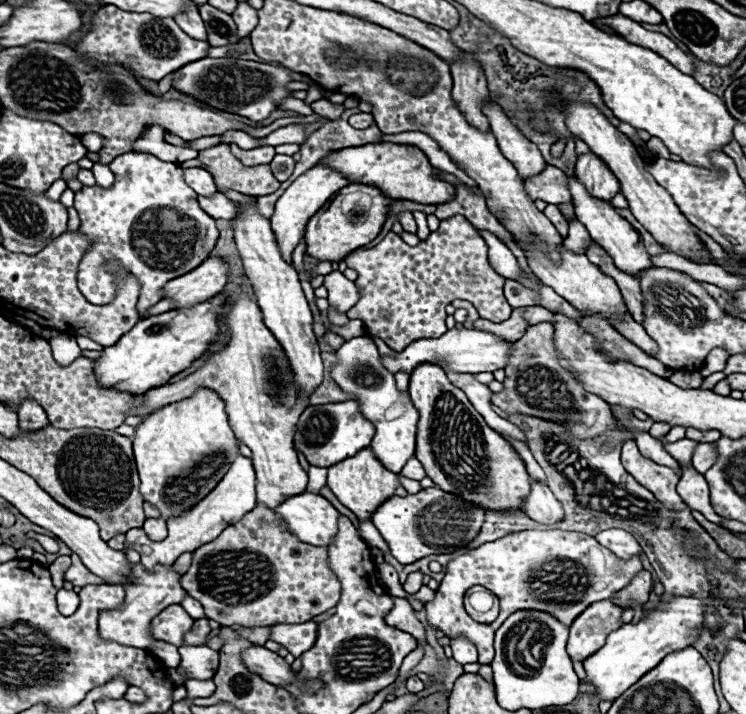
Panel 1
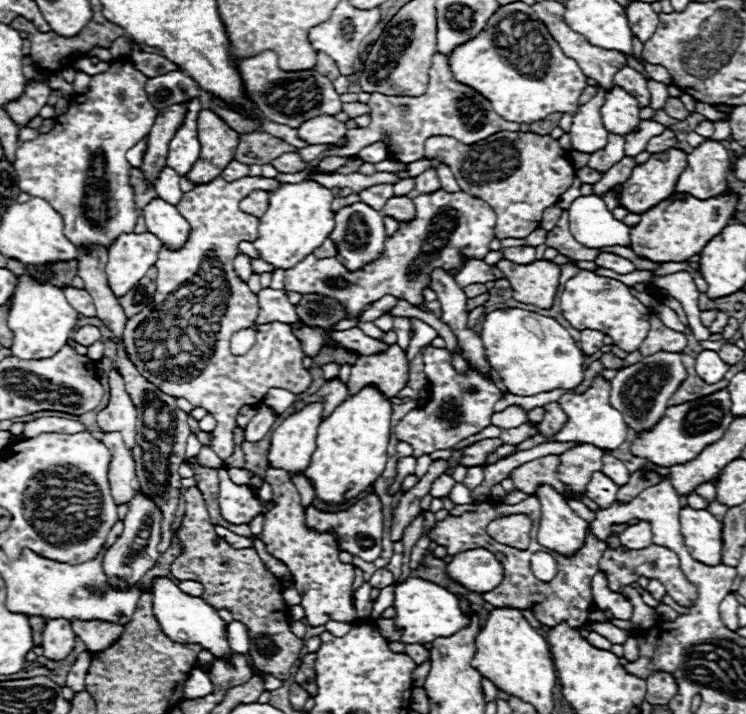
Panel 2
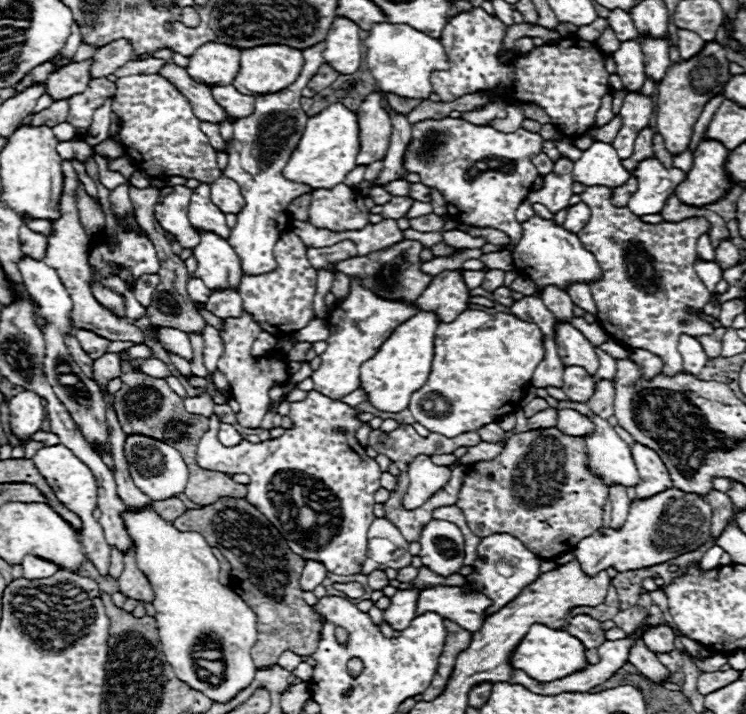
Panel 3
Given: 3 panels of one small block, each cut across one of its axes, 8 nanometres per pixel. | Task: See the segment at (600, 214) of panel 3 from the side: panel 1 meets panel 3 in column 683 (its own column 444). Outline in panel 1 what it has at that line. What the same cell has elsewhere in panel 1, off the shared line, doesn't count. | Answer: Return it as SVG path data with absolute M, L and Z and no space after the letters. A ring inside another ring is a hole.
M452 216L448 220L442 220L440 228L436 232L430 232L426 240L420 240L418 246L408 246L398 234L388 232L380 244L372 248L358 248L348 254L346 264L348 268L358 272L354 284L360 290L360 300L348 310L348 318L362 320L368 334L382 338L396 352L404 350L404 346L420 338L440 338L446 332L446 306L454 300L468 300L478 310L480 318L490 322L504 322L512 312L512 306L502 294L506 278L490 266L488 246L484 238L464 216Z

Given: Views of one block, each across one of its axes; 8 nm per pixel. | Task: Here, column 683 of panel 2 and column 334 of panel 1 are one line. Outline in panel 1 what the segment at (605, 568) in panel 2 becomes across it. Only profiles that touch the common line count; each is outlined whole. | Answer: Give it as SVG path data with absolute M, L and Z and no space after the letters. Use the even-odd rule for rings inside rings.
M258 504L244 518L228 526L216 540L192 552L192 564L180 578L184 590L196 598L206 612L206 618L220 622L220 626L276 626L306 622L340 600L340 580L328 566L328 552L320 546L310 546L294 538L284 522L270 508Z

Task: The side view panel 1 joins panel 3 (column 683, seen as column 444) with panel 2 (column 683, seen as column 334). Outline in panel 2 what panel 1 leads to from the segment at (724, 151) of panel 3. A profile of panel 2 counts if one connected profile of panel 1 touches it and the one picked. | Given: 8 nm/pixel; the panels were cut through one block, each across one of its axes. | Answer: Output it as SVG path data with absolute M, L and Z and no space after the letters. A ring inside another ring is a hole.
M666 150L666 152L658 152L652 154L650 160L646 164L640 164L632 170L630 178L624 182L622 188L622 206L632 212L632 214L644 214L648 212L652 206L660 204L662 200L670 198L674 194L674 186L682 174L682 170L686 168L686 152L684 150Z

